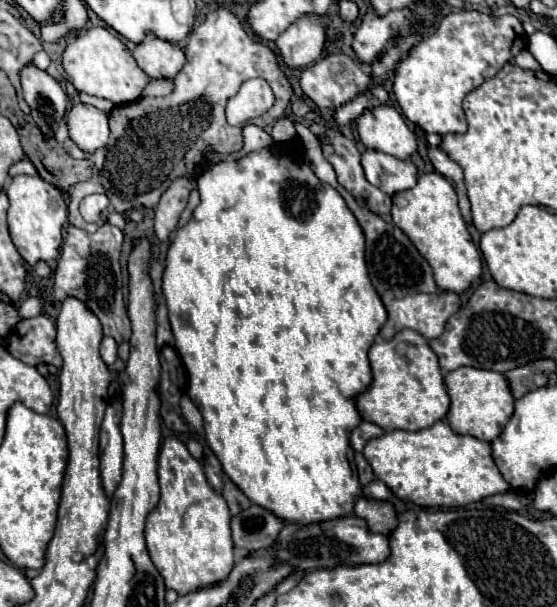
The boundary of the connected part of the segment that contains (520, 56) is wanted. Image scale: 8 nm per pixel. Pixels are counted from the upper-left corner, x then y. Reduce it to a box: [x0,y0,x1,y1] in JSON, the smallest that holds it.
[515,51,541,71]

